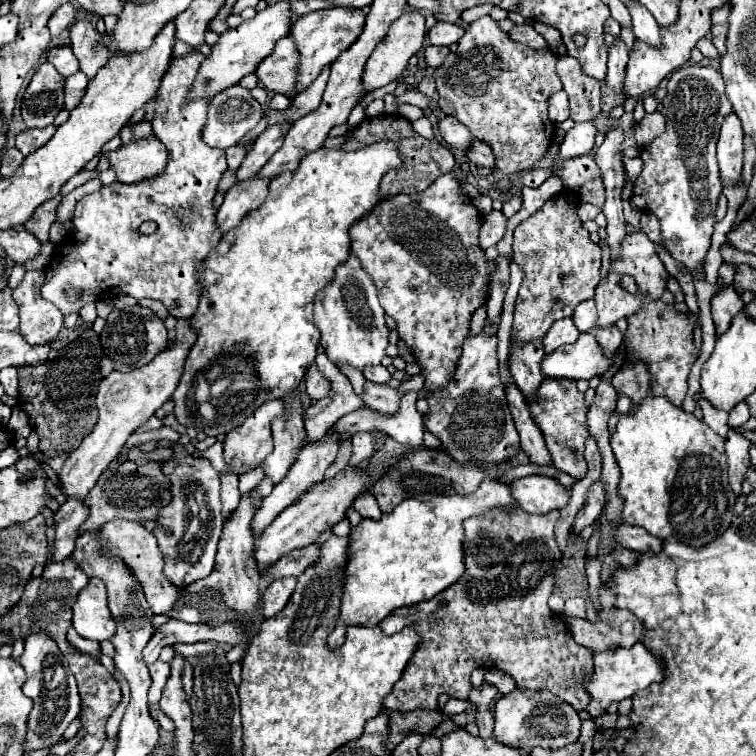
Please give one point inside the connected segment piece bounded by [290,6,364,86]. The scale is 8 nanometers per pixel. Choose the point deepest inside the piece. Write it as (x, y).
(321, 36)

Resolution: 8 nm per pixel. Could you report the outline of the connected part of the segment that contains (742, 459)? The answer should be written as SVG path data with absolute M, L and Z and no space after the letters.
M730 430L726 434L726 456L728 456L728 470L730 470L730 486L740 486L744 478L746 464L750 460L748 456L750 440L738 434L736 430Z

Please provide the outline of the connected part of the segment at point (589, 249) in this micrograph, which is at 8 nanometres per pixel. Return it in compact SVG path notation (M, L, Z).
M572 192L550 198L538 212L518 224L512 248L514 262L524 270L514 310L512 344L538 342L556 320L572 316L576 304L594 296L600 282L602 252L598 244L590 242L578 216L578 196Z

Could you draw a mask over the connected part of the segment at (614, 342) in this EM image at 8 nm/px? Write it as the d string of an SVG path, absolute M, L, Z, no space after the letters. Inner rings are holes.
M608 326L608 328L600 330L600 334L596 334L596 340L598 340L600 348L604 350L604 356L608 360L612 360L616 356L616 352L618 352L620 344L622 344L622 334L618 332L616 326Z

